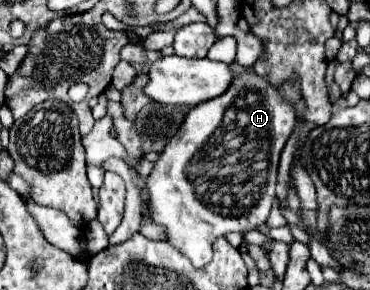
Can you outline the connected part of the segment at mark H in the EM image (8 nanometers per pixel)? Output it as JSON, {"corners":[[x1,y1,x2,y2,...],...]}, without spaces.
{"corners":[[231,65,233,81,227,93,211,101,203,101,187,111,187,119,175,133,173,141,163,147,163,153,153,163,147,185,147,215,167,233,167,243,179,249,197,269,207,265,213,257,213,241,227,233,245,233,263,225,269,217,271,205,277,199,277,167,281,151,295,127,295,101,299,101,299,81,287,81,283,89,265,87,263,77,253,69]]}

